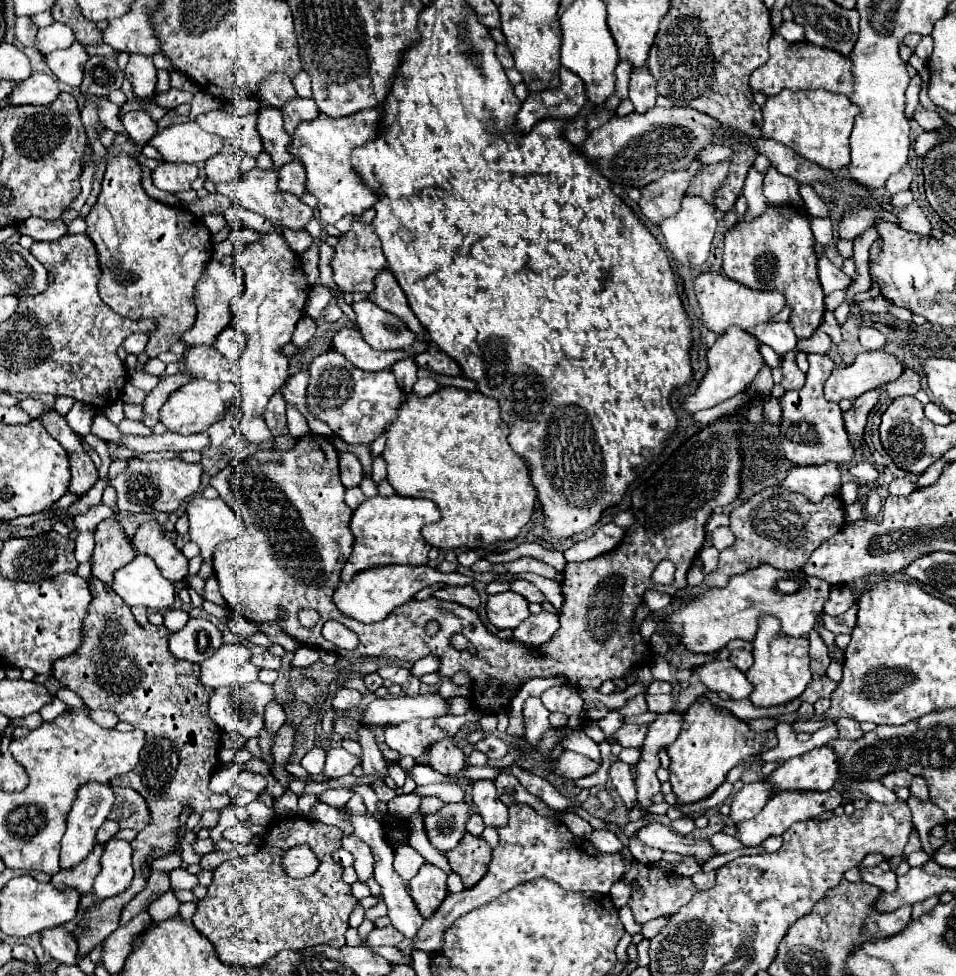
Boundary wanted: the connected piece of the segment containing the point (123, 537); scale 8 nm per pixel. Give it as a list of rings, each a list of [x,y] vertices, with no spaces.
[[[117,512],[97,524],[95,530],[95,552],[91,558],[93,576],[103,580],[107,586],[113,582],[113,572],[129,564],[137,556],[131,538],[125,534],[117,520]]]

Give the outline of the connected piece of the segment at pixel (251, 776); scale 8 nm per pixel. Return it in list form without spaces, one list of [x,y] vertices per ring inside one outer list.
[[[245,770],[245,772],[241,772],[237,776],[235,784],[241,786],[241,788],[245,788],[245,790],[253,790],[253,792],[261,794],[267,788],[267,778],[263,774],[255,774],[255,772],[247,772]]]

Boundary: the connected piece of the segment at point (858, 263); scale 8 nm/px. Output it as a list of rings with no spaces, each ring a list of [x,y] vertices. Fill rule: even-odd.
[[[869,228],[865,230],[861,236],[853,238],[853,262],[855,262],[855,270],[857,270],[857,280],[861,280],[861,286],[857,286],[857,282],[847,290],[847,304],[851,304],[851,296],[855,296],[857,292],[865,292],[870,290],[872,281],[869,276],[869,248],[877,238],[877,230]]]

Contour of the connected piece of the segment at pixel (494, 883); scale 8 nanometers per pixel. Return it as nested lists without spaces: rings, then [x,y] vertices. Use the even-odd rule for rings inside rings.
[[[527,804],[509,806],[509,822],[507,822],[507,826],[501,826],[497,832],[499,832],[499,844],[493,850],[493,860],[489,864],[489,872],[471,890],[463,890],[459,894],[449,894],[441,902],[441,908],[437,908],[437,912],[423,922],[417,936],[413,936],[413,940],[405,938],[401,944],[397,944],[397,948],[405,956],[411,956],[413,950],[423,950],[429,954],[429,952],[441,948],[443,932],[459,916],[467,914],[473,908],[493,902],[503,892],[509,892],[517,884],[529,882],[533,878],[553,880],[563,890],[607,894],[609,888],[615,882],[619,882],[621,876],[625,874],[625,856],[621,852],[615,852],[615,854],[601,852],[599,848],[593,846],[591,840],[571,834],[563,822],[547,820],[547,818],[539,816]]]

